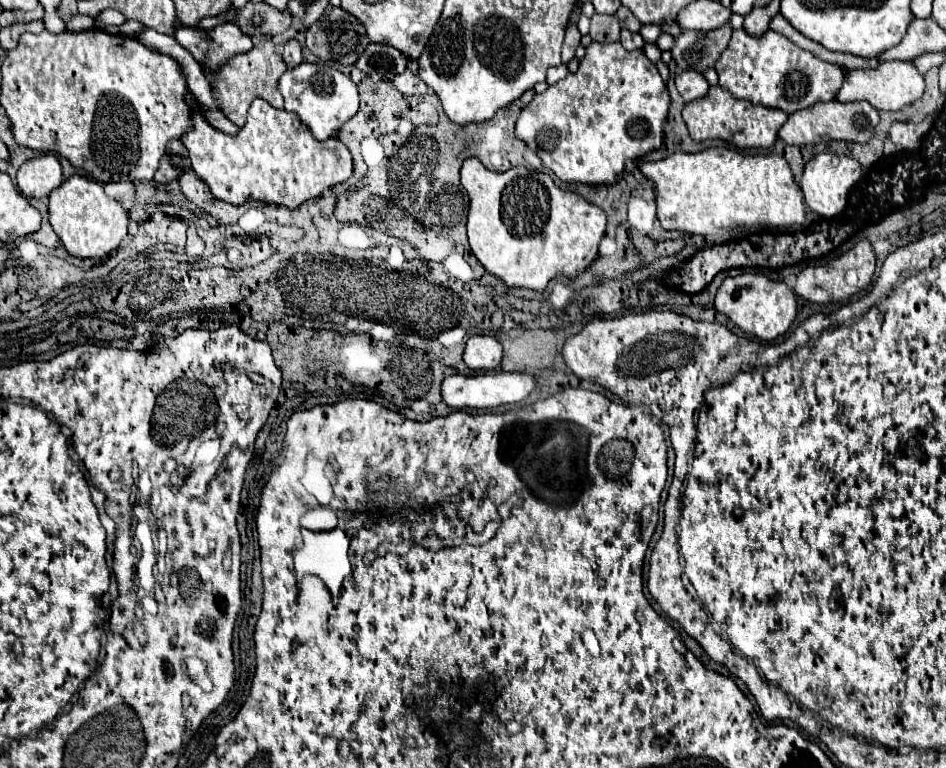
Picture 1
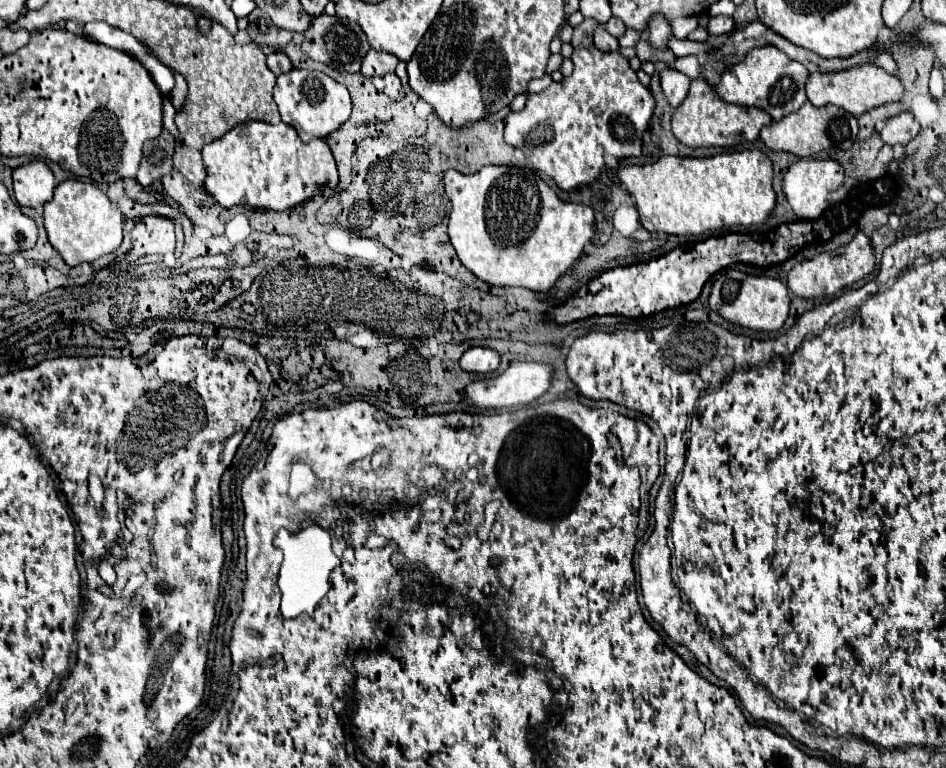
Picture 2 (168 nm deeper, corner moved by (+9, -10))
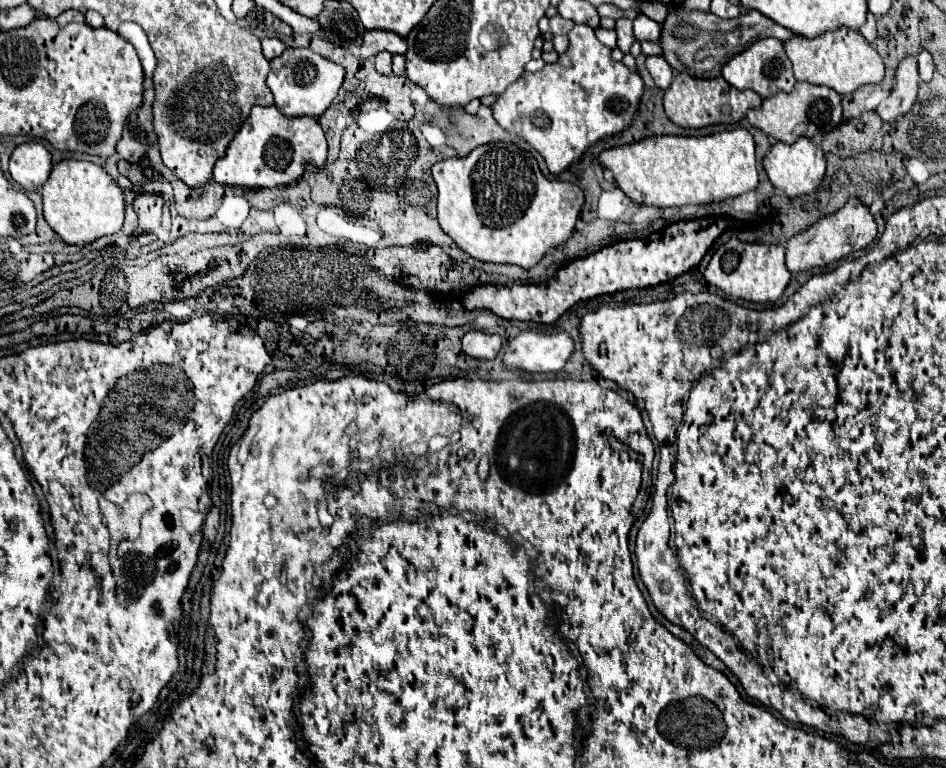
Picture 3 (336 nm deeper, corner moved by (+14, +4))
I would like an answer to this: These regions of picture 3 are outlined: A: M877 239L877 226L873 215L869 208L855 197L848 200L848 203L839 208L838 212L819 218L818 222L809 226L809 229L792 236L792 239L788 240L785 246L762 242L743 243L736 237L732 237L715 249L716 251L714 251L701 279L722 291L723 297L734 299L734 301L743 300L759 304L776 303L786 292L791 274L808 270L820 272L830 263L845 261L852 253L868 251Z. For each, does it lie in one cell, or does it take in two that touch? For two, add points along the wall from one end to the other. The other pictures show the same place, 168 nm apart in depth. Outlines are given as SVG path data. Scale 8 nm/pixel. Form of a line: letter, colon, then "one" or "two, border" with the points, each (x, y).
A: two, border (785, 246), (784, 264), (791, 273)

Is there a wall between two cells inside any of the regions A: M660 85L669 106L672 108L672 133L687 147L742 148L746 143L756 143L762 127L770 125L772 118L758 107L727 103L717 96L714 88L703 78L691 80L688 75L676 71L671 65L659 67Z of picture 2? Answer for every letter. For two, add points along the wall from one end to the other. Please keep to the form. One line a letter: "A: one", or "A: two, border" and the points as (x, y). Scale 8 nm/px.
A: two, border (692, 80), (686, 97), (672, 110)

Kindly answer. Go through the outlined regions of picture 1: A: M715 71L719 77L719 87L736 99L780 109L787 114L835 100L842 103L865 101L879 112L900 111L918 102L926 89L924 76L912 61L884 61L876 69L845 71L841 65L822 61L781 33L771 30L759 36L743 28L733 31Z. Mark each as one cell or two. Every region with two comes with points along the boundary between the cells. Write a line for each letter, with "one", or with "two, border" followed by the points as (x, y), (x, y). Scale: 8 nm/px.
A: two, border (846, 71), (844, 82), (837, 91), (836, 99)

